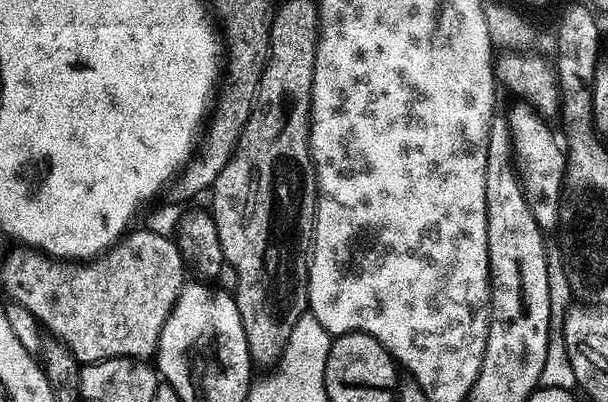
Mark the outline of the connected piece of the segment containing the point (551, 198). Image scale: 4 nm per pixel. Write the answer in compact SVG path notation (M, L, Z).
M517 105L510 111L510 131L514 134L512 141L513 150L518 156L518 165L520 157L520 174L523 179L523 186L526 189L527 198L530 199L530 207L533 210L533 216L536 217L537 224L540 225L543 232L551 233L550 231L557 230L561 222L561 205L564 201L565 188L565 169L566 158L564 147L561 142L554 140L554 135L550 132L549 125L536 111L529 109L524 105Z

